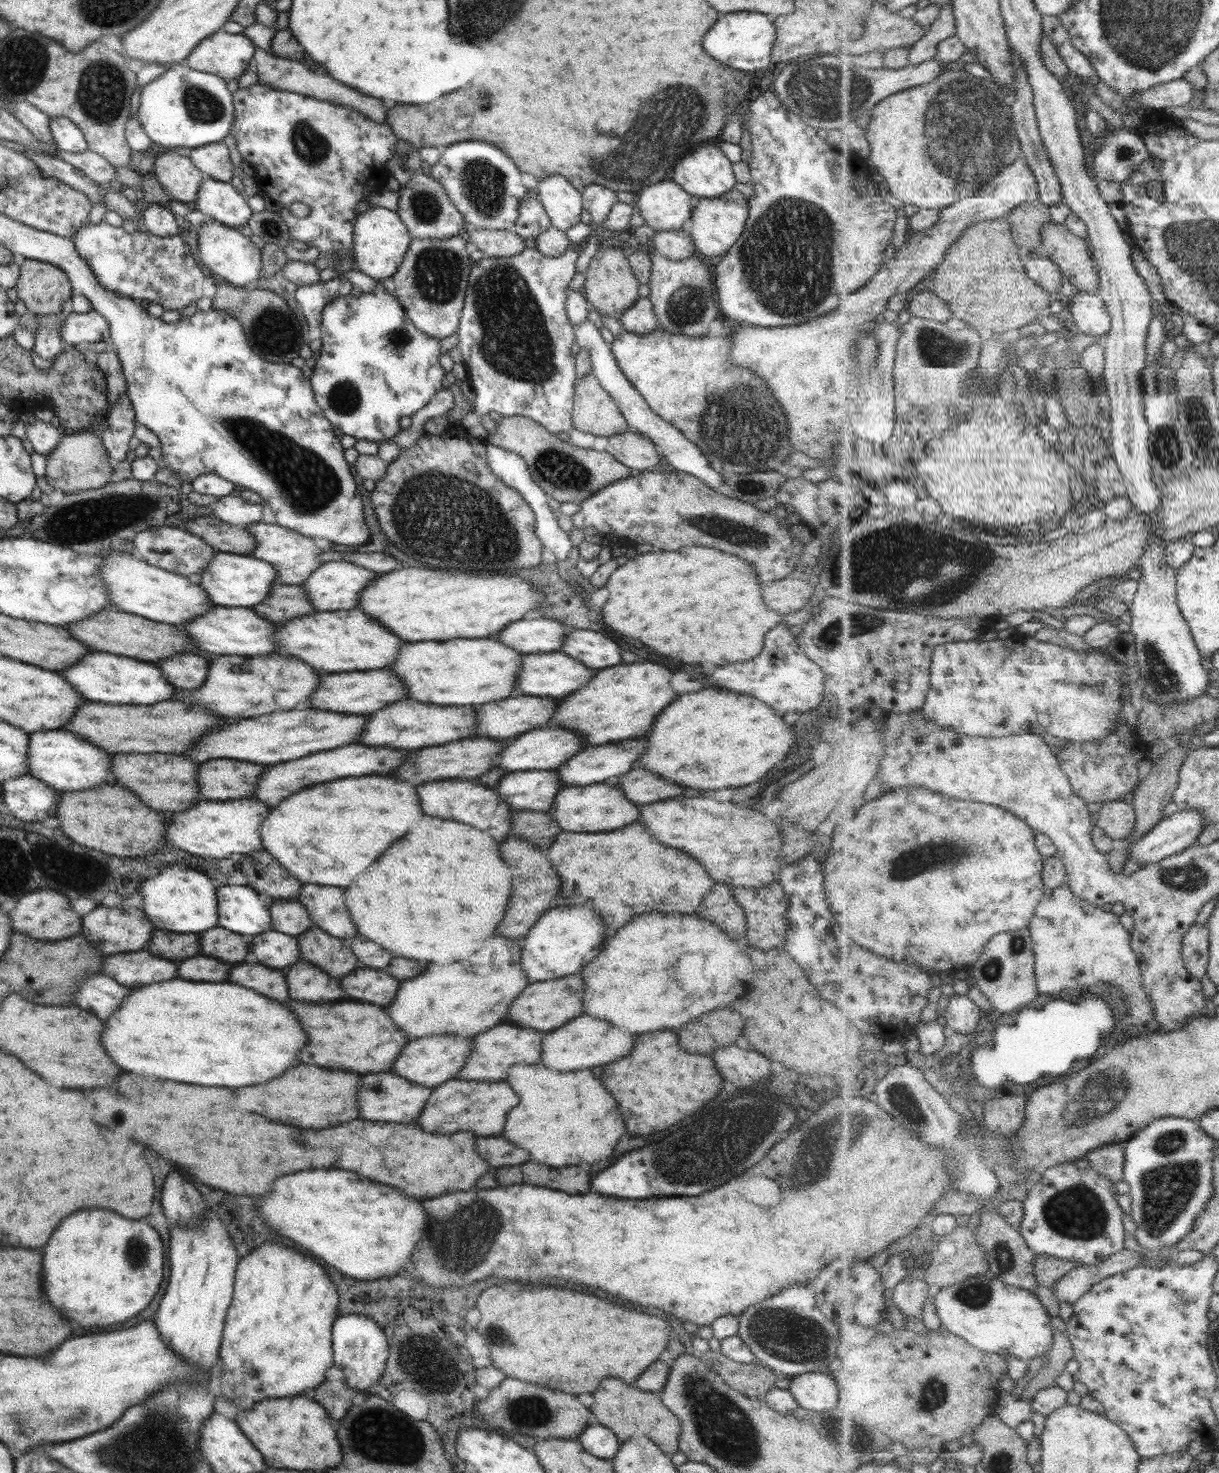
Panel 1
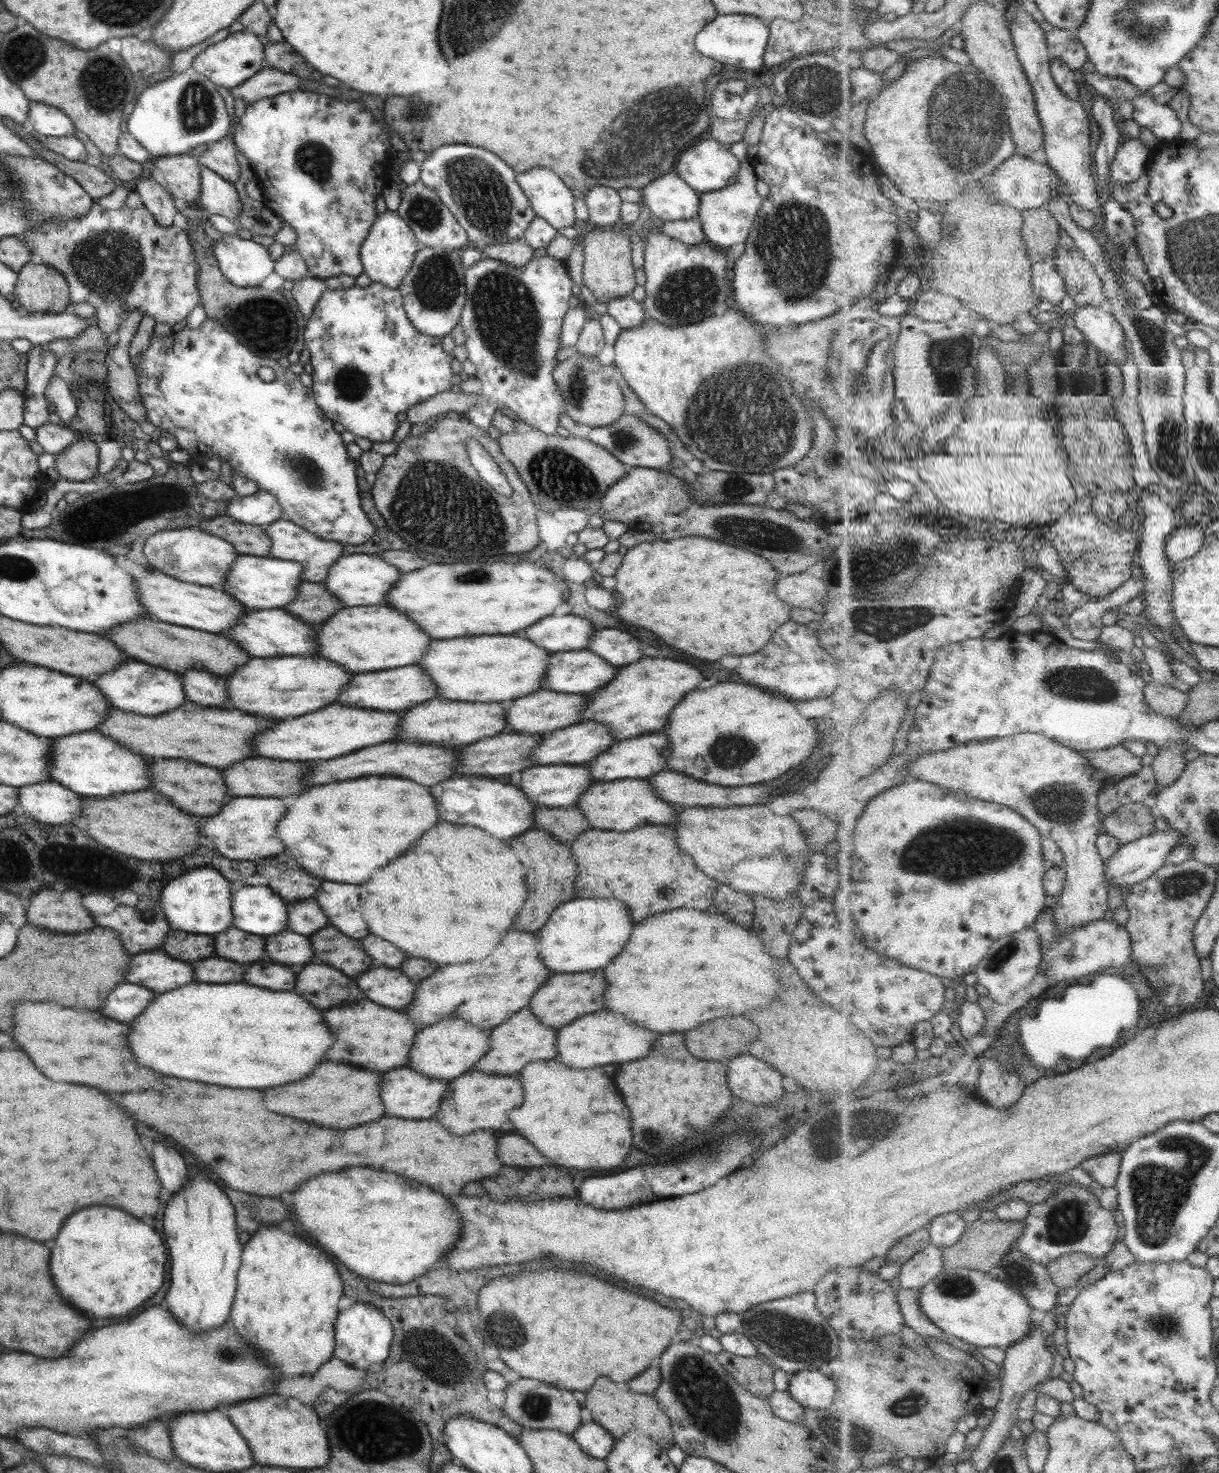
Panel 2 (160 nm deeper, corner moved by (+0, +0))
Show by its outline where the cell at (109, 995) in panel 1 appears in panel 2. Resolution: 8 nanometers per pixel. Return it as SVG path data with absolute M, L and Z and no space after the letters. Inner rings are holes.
M119 984L105 1000L103 1016L119 1022L133 1022L149 1006L157 994L138 984Z

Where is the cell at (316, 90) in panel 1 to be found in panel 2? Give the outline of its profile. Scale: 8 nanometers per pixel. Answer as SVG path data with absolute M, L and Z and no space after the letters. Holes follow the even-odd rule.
M263 63L259 72L247 79L246 82L231 88L229 92L233 98L241 98L247 106L261 98L300 90L302 82L303 80L295 77L295 75L279 72Z

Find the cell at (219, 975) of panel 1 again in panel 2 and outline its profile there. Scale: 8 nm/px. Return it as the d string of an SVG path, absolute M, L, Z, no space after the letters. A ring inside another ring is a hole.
M217 956L199 960L199 965L193 968L195 976L193 980L205 984L231 984L243 982L243 970L245 965L227 960Z

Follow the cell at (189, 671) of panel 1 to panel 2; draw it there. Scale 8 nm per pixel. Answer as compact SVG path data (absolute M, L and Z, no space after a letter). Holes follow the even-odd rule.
M188 670L180 675L185 696L189 702L201 706L223 706L227 702L225 680L206 670Z

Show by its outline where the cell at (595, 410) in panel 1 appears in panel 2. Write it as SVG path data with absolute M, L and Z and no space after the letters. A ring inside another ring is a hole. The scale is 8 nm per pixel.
M576 352L571 357L557 361L551 369L552 381L563 399L562 412L575 423L590 428L605 426L619 418L623 412L622 390L618 385L622 376L614 363L601 365L597 359L597 356Z

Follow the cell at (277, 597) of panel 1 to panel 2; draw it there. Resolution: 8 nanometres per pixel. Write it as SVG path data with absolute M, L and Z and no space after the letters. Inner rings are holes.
M302 582L297 587L297 596L281 609L306 623L317 625L325 622L341 607L342 602L329 590L325 590L321 583Z

